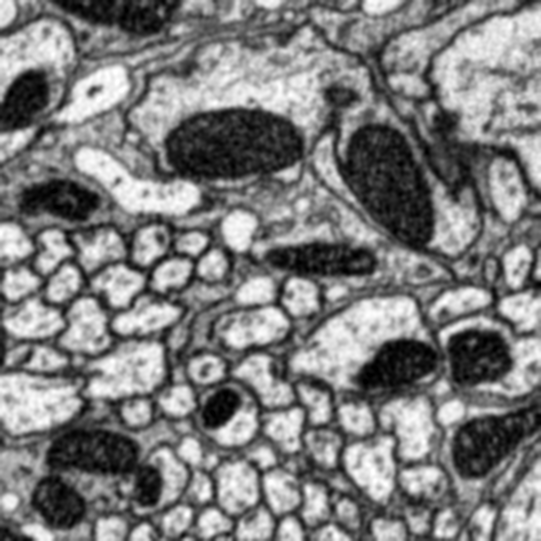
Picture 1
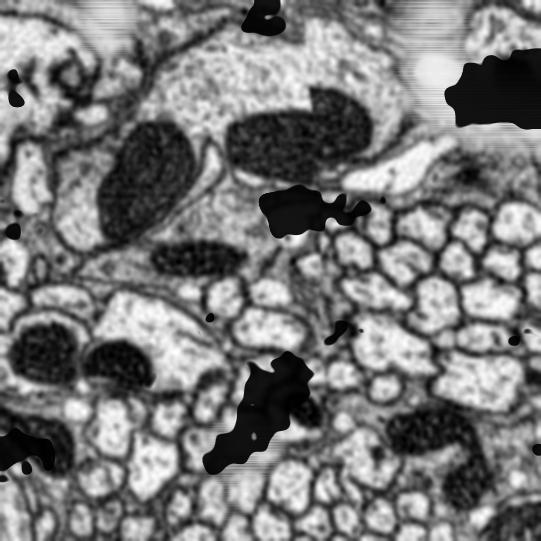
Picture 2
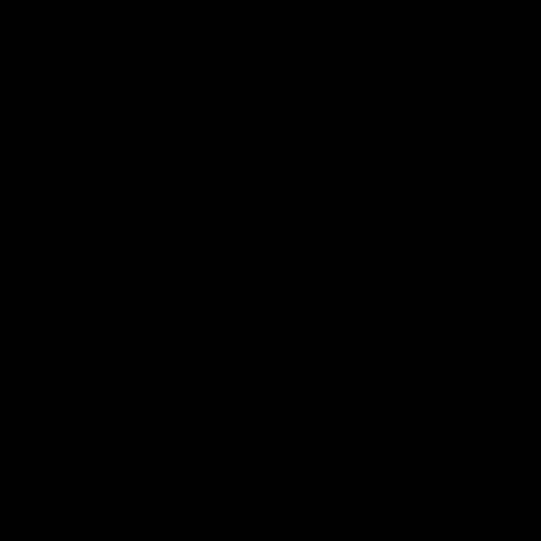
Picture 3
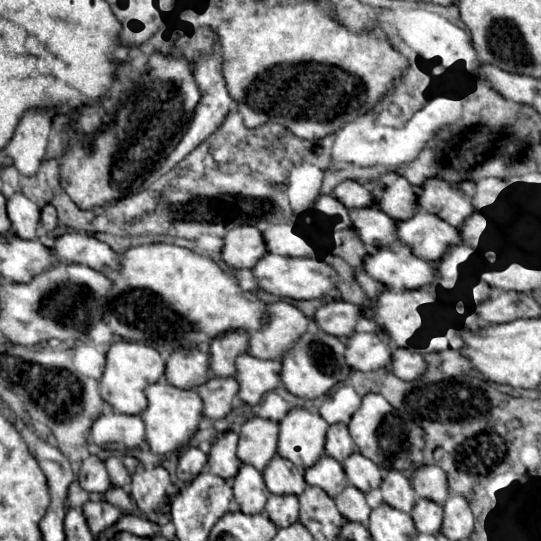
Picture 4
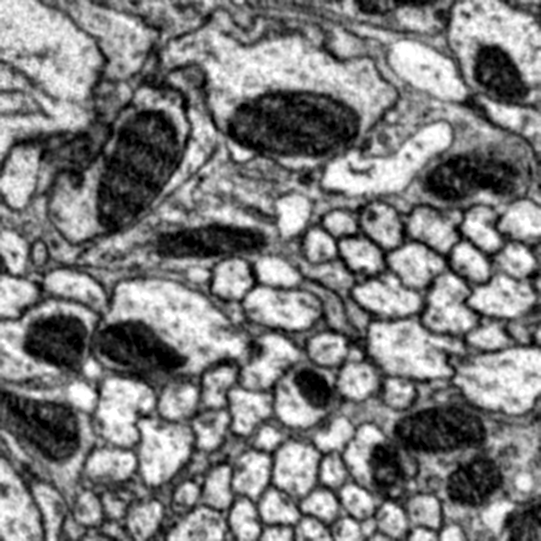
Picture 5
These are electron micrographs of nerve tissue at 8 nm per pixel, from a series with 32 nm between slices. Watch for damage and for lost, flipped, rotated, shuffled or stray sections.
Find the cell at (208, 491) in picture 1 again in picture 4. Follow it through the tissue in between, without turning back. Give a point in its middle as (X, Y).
(340, 446)

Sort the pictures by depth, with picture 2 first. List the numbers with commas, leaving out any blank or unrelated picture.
2, 1, 5, 4

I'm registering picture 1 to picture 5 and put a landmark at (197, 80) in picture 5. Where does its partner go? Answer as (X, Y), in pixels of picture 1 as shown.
(329, 99)

